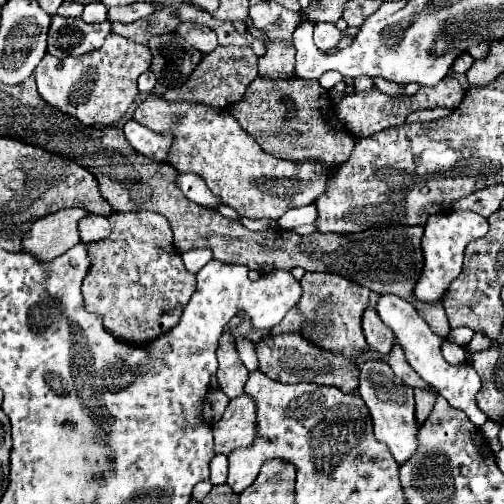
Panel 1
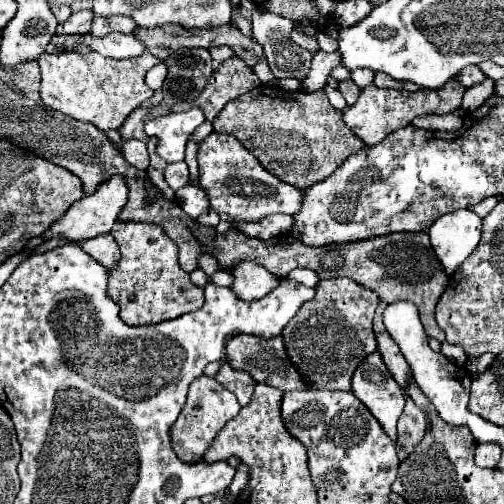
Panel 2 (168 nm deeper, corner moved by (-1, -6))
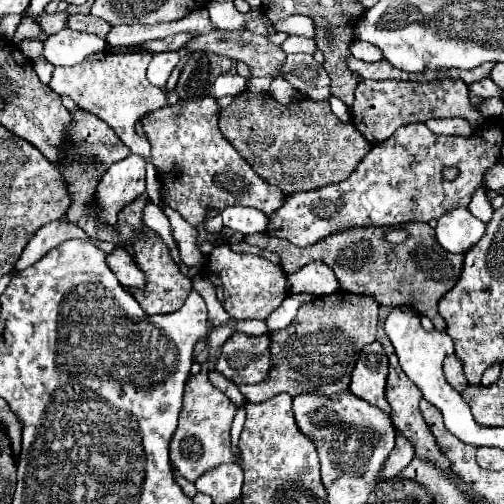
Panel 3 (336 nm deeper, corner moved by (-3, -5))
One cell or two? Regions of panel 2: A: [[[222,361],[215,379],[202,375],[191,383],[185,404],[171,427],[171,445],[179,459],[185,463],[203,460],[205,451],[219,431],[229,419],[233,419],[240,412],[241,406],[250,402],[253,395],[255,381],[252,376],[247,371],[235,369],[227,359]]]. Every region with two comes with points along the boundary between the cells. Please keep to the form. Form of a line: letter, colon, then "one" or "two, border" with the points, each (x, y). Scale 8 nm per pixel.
A: two, border (214, 379), (219, 381), (233, 394), (240, 406)

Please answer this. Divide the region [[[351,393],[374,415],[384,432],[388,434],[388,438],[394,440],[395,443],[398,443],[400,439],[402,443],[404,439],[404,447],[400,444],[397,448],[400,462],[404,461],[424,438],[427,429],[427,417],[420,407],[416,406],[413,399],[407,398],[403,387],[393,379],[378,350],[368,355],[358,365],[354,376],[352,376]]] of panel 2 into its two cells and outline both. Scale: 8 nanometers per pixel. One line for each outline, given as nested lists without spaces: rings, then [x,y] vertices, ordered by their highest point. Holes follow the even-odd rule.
[[[378,350],[368,355],[358,365],[352,376],[351,393],[374,415],[384,432],[388,434],[388,438],[398,443],[401,438],[397,432],[397,423],[404,411],[407,396],[404,394],[403,387],[393,379],[392,374],[386,368]]]
[[[407,398],[404,411],[397,423],[397,432],[401,438],[401,443],[404,439],[404,447],[398,445],[397,454],[401,461],[412,453],[414,447],[422,441],[427,429],[427,417],[421,411],[420,407],[416,406],[413,399]]]

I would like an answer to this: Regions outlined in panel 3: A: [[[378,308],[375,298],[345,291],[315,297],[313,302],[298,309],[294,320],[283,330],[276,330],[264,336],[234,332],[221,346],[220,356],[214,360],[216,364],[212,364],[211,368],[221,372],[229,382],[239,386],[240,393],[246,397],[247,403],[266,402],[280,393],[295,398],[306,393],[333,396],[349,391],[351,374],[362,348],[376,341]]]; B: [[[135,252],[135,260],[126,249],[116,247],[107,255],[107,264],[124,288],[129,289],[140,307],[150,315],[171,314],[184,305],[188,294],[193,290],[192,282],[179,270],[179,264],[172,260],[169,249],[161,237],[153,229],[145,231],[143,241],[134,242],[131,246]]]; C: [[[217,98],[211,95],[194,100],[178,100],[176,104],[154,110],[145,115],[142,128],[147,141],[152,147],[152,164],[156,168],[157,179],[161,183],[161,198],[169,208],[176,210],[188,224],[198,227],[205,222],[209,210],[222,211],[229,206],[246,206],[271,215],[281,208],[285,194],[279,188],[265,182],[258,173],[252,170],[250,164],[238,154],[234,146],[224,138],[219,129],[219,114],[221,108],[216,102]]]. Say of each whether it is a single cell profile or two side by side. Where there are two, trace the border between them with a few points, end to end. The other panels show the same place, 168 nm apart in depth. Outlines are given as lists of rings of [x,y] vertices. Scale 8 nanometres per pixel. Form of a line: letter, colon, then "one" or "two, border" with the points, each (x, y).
A: two, border (269, 335), (270, 362), (268, 373), (259, 382), (245, 383), (239, 387)
B: two, border (135, 260), (135, 263), (143, 271), (146, 282), (142, 289), (129, 289)
C: one

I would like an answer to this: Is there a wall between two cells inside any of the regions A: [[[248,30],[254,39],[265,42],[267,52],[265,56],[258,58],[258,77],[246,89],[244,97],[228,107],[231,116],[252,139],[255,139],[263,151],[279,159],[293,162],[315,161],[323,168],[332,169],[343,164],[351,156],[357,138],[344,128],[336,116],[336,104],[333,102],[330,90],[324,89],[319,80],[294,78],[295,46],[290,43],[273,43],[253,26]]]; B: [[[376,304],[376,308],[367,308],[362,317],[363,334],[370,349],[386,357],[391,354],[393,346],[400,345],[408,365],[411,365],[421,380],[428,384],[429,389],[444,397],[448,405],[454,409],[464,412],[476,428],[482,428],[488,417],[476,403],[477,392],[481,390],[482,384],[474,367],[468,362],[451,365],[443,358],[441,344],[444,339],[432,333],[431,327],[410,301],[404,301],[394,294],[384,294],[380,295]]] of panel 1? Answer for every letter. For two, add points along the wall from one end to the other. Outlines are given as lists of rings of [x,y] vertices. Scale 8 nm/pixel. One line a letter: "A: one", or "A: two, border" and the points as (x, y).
A: two, border (258, 76), (269, 76), (276, 79), (293, 78)
B: two, border (376, 308), (378, 317), (394, 334), (396, 343)

